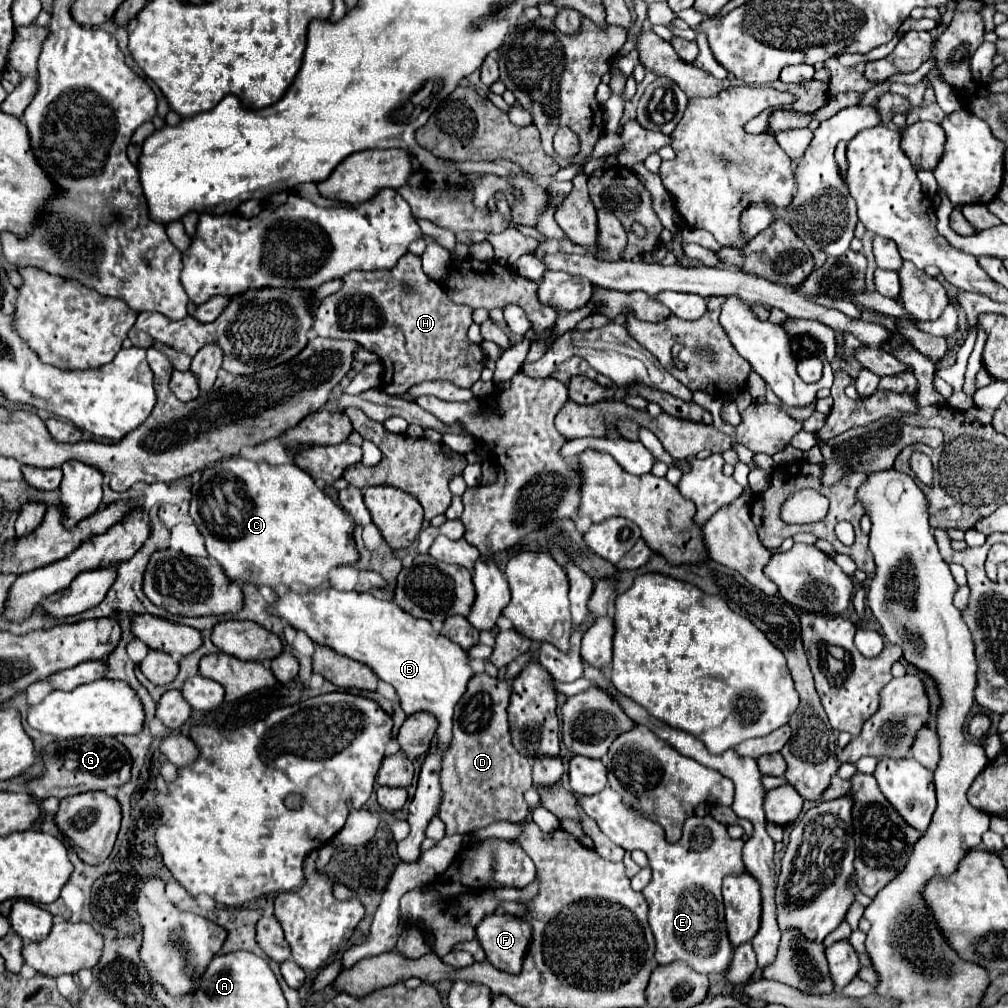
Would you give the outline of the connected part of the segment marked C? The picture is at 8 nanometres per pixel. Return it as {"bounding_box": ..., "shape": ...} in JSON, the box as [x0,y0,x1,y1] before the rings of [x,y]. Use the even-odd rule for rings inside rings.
{"bounding_box":[189,457,359,591],"shape":[[[243,457],[215,463],[203,471],[201,479],[191,487],[191,509],[189,515],[195,521],[199,533],[205,537],[209,557],[213,557],[235,583],[253,583],[265,587],[287,587],[299,585],[309,591],[329,583],[329,571],[341,565],[355,565],[359,551],[353,539],[351,517],[329,497],[301,467],[269,465],[265,461],[249,461]]]}

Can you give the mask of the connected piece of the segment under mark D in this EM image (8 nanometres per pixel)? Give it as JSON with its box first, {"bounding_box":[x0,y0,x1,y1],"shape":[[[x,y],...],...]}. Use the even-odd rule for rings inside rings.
{"bounding_box":[439,673,533,835],"shape":[[[477,673],[455,707],[453,739],[443,757],[441,771],[441,787],[445,789],[445,795],[439,819],[447,825],[447,835],[469,833],[499,819],[525,823],[529,817],[529,805],[523,795],[533,785],[531,763],[519,755],[511,743],[507,725],[509,697],[509,681]]]}

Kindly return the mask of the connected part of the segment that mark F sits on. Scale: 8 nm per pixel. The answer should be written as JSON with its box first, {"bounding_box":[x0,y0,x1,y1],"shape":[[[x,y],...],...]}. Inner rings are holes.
{"bounding_box":[477,913,531,975],"shape":[[[493,913],[477,925],[477,939],[489,963],[499,971],[517,975],[531,943],[531,925],[509,913]]]}

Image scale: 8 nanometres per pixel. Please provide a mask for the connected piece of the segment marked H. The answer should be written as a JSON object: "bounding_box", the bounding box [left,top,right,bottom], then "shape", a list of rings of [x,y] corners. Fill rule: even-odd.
{"bounding_box":[313,253,485,395],"shape":[[[405,253],[393,269],[351,271],[341,281],[343,287],[319,305],[313,329],[321,337],[351,339],[381,359],[389,357],[389,363],[383,363],[385,373],[399,375],[385,375],[385,393],[405,395],[409,387],[433,379],[445,379],[457,387],[471,387],[479,379],[485,351],[467,339],[473,309],[449,301],[439,283],[423,273],[421,257]],[[403,285],[411,285],[413,293],[405,293]]]}

